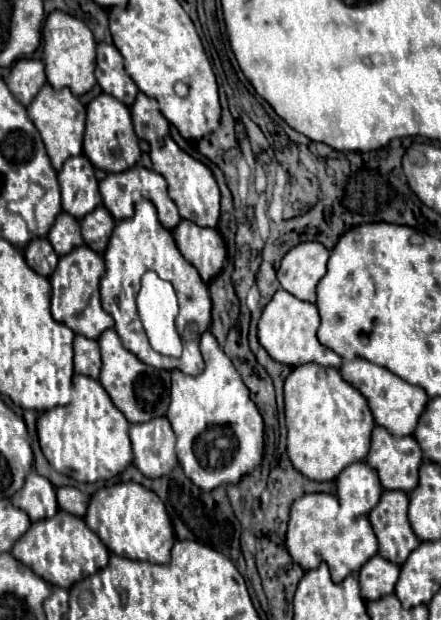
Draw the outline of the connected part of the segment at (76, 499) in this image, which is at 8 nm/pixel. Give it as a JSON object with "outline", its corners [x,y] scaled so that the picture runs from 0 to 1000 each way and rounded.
{"outline":[[[136,785],[127,789],[127,802],[132,802],[132,818],[141,824],[159,824],[159,831],[177,831],[177,834],[195,831],[204,802],[195,802],[172,785]]]}

